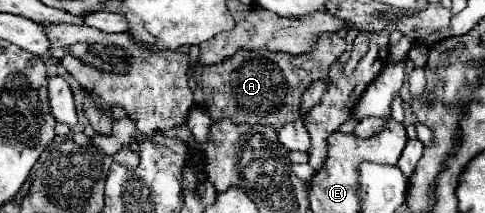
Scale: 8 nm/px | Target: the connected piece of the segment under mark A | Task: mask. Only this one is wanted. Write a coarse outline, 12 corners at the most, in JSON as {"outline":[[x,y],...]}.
{"outline":[[322,34],[300,56],[238,50],[202,66],[214,122],[300,116],[300,98],[346,50]]}

